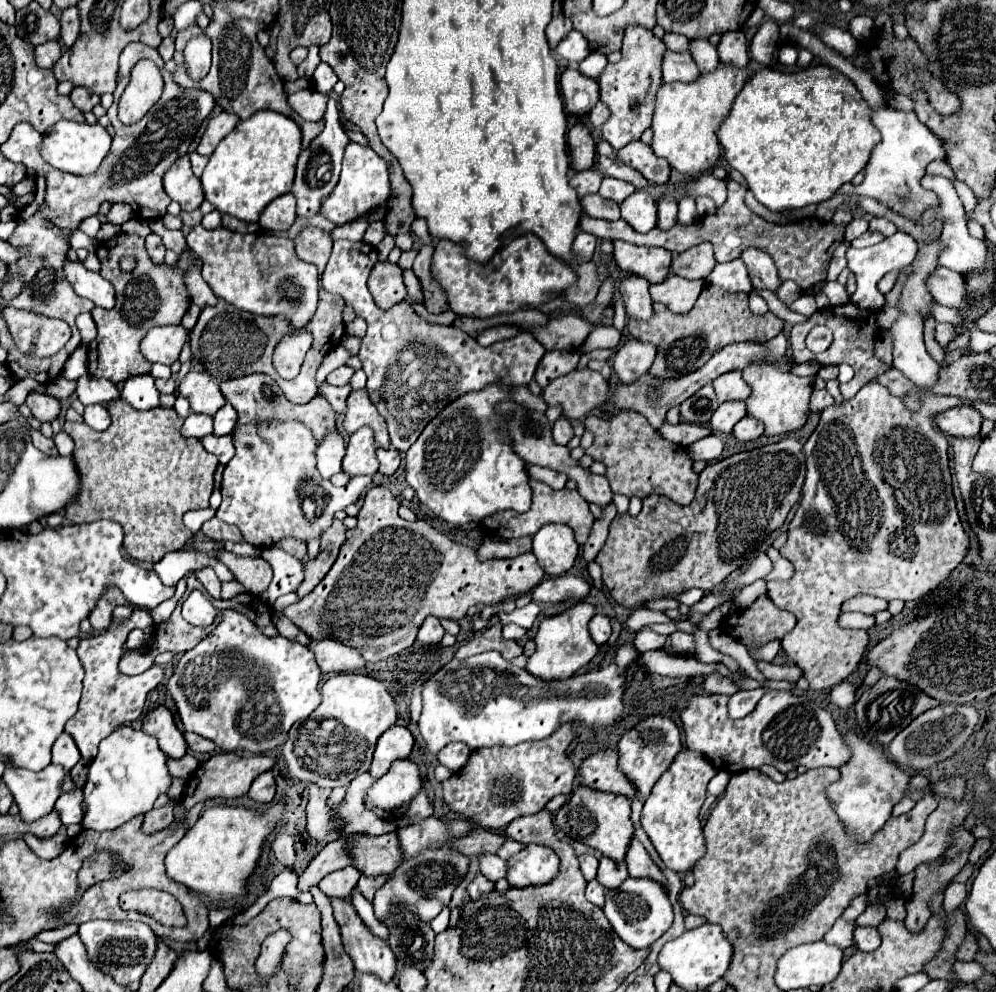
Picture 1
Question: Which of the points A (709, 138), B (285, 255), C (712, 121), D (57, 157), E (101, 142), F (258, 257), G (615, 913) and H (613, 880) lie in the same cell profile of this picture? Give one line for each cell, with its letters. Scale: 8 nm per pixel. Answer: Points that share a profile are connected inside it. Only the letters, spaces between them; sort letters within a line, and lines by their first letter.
A C
B F
D E
G
H

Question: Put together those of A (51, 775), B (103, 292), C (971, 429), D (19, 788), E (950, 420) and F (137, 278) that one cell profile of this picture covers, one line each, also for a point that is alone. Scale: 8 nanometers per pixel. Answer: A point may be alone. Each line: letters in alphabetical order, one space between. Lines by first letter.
A D
B
C E
F

